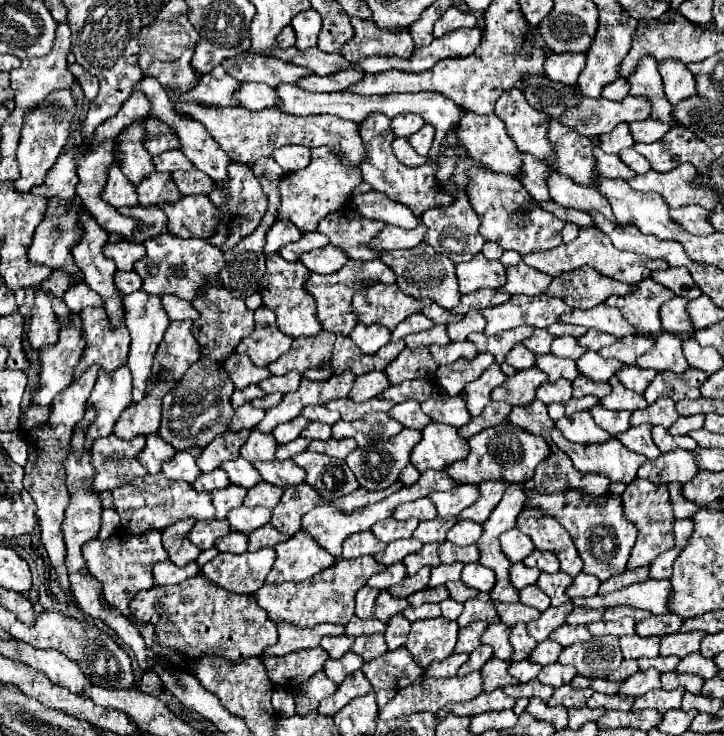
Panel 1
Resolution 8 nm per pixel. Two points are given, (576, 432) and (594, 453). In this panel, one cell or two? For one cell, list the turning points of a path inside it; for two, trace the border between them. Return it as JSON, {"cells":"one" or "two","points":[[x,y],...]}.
{"cells":"two","points":[[555,425],[562,431],[562,434],[568,440],[570,440],[570,442],[577,442],[578,444],[602,443],[606,440],[609,440],[611,437]]}

